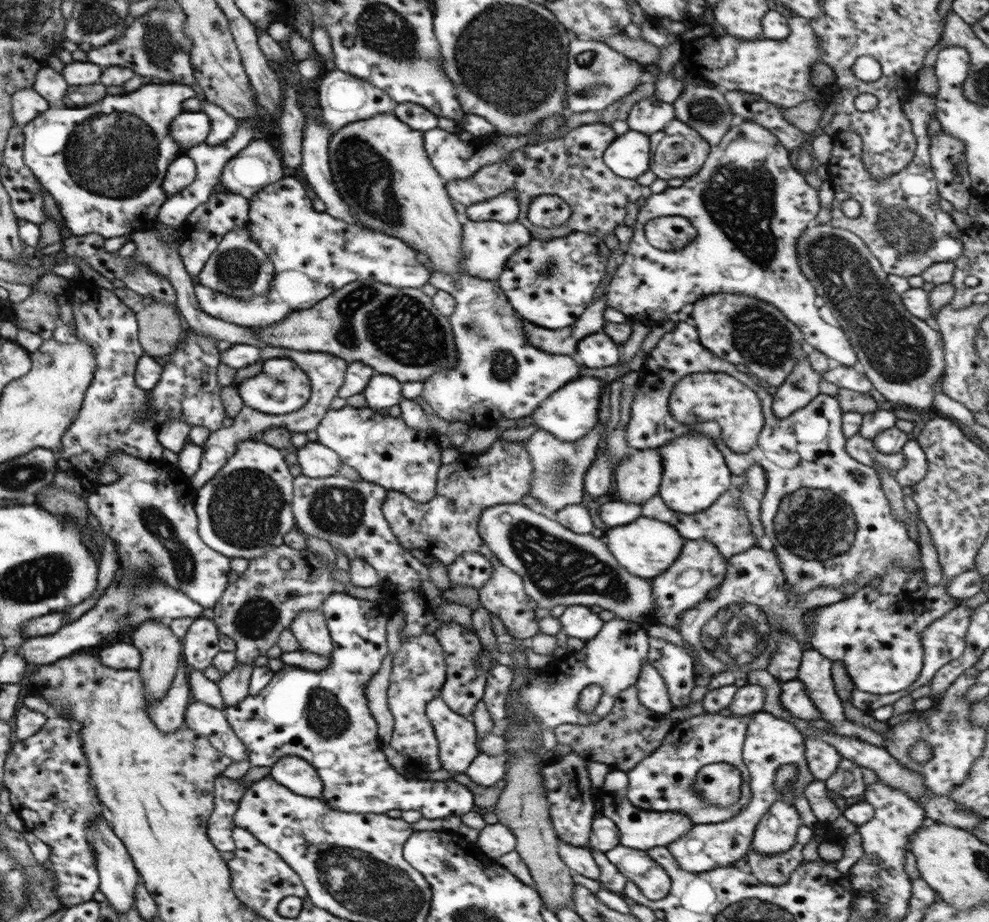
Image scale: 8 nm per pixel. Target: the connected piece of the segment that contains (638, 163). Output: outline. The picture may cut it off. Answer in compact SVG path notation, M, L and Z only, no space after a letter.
M628 129L607 146L603 162L616 176L635 179L649 169L650 150L647 134Z

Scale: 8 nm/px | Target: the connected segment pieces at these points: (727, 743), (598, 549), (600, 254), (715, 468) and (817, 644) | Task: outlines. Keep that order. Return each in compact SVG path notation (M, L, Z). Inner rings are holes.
M718 713L688 717L674 723L662 744L643 758L626 776L628 800L642 810L654 812L680 811L689 816L694 825L716 824L734 818L751 799L750 773L743 759L743 742L752 715L722 716ZM725 763L735 766L742 777L741 797L731 808L712 806L693 788L695 776L706 765Z
M522 503L492 506L481 513L478 534L504 566L522 577L526 594L540 608L552 609L560 604L588 607L596 605L603 610L610 610L624 620L641 624L649 623L649 614L655 612L657 604L650 580L631 575L626 567L616 560L603 538L592 533L578 534L539 509L528 508Z
M572 230L562 238L534 239L521 246L504 263L496 283L507 296L515 312L522 318L545 329L558 330L572 326L594 298L594 290L605 276L610 250L598 235Z
M690 432L658 448L664 467L658 495L667 508L682 514L696 514L712 507L724 492L731 490L734 475L715 444L716 441L706 435Z
M894 567L880 578L877 588L868 584L840 602L815 607L811 616L816 632L811 644L830 662L843 662L858 690L870 694L901 692L918 678L923 667L920 633L965 601L949 595L942 583L930 587L922 575Z

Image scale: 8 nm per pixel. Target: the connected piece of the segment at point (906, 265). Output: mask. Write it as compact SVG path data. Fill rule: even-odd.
M922 92L911 95L903 103L904 114L911 122L917 140L917 149L908 166L883 179L874 178L863 160L856 160L856 132L842 130L831 136L833 147L826 168L827 180L833 186L835 197L830 206L831 219L827 224L858 235L888 275L904 278L918 276L931 264L955 261L963 251L962 231L954 223L952 215L940 208L941 196L930 163L931 132L928 128L931 117L935 116L936 103L936 93L929 95ZM848 198L860 204L857 218L848 218L842 213L841 204Z

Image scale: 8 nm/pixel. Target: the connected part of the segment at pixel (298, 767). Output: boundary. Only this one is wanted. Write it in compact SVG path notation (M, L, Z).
M297 756L280 758L275 765L271 766L269 776L300 796L320 798L323 793L324 785L317 769Z

